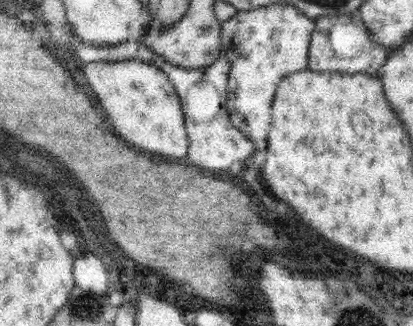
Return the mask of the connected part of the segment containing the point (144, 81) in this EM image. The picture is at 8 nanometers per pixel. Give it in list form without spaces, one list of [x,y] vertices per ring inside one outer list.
[[[142,59],[100,61],[86,64],[84,74],[102,102],[110,122],[118,134],[142,150],[158,152],[172,158],[184,158],[190,140],[185,128],[182,106],[174,85],[167,74],[152,63]]]

